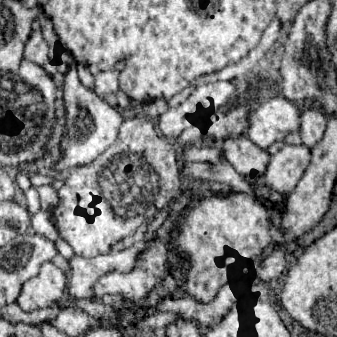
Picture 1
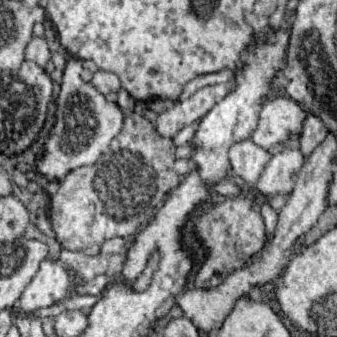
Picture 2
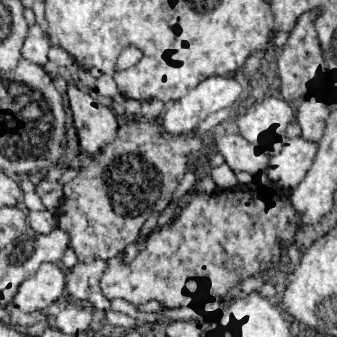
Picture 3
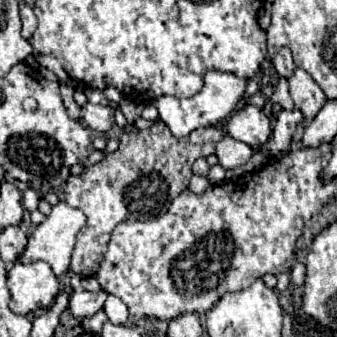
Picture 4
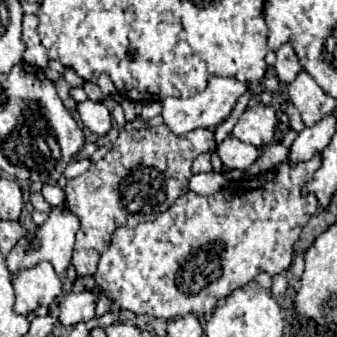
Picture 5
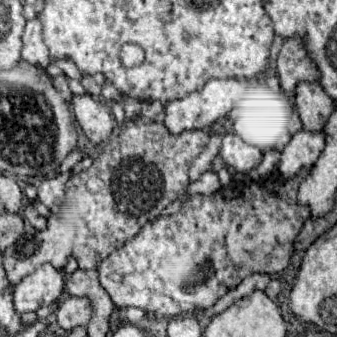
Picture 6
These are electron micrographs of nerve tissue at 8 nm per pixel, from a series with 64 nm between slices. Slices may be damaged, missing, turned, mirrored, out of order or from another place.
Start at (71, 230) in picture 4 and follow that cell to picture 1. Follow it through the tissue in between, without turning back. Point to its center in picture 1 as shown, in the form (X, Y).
(19, 262)

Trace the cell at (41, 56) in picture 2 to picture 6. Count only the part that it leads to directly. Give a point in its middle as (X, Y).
(35, 51)

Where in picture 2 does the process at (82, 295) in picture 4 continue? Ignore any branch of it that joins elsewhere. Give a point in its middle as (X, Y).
(69, 325)

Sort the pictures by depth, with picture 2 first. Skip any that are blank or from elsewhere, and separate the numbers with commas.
2, 1, 3, 6, 5, 4

